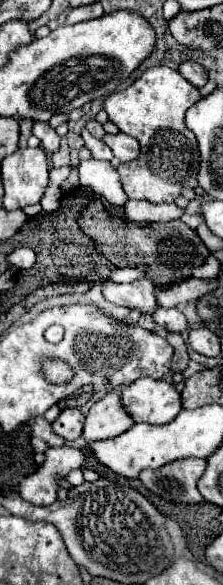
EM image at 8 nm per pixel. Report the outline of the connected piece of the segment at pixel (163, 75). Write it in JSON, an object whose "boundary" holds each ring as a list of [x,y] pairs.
{"boundary":[[[154,66],[148,68],[132,86],[128,86],[122,92],[110,94],[104,100],[104,110],[108,112],[110,122],[114,122],[120,132],[134,136],[140,142],[140,156],[134,162],[121,163],[117,168],[120,175],[120,181],[124,186],[124,192],[128,198],[134,200],[148,200],[152,204],[170,204],[178,198],[178,194],[184,188],[196,188],[196,170],[198,170],[198,162],[200,162],[200,154],[198,154],[198,144],[194,134],[186,128],[184,124],[184,114],[186,110],[198,102],[202,96],[198,92],[196,86],[192,86],[186,78],[180,76],[180,72],[168,68],[168,66]]]}

